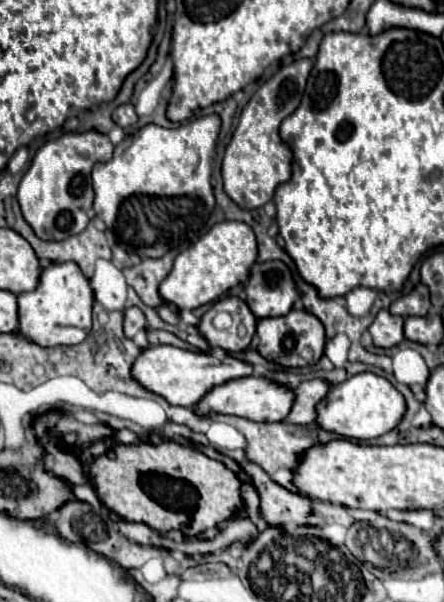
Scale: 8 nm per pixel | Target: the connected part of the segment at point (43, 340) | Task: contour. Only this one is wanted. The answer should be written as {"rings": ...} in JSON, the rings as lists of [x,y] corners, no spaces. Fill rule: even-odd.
{"rings":[[[74,261],[52,263],[42,271],[38,289],[18,295],[20,333],[42,347],[82,343],[92,329],[92,305],[94,293],[80,267]]]}

